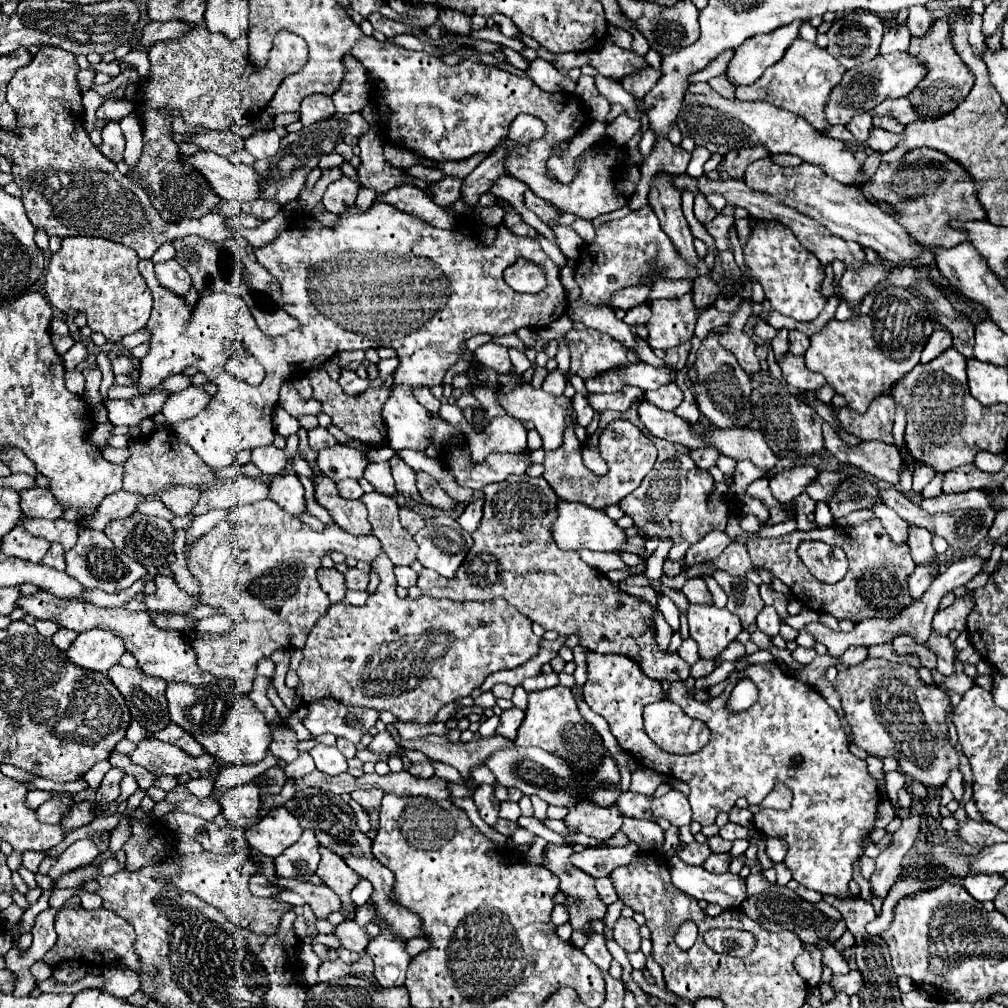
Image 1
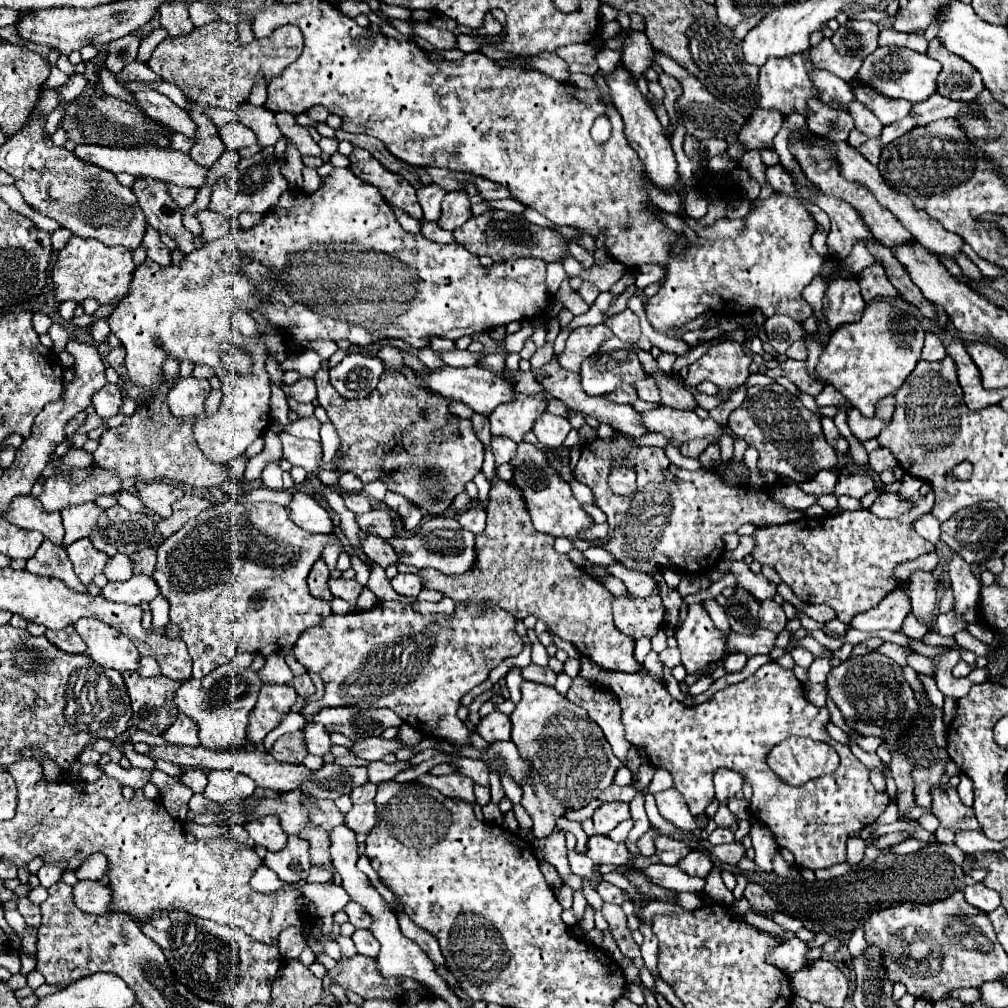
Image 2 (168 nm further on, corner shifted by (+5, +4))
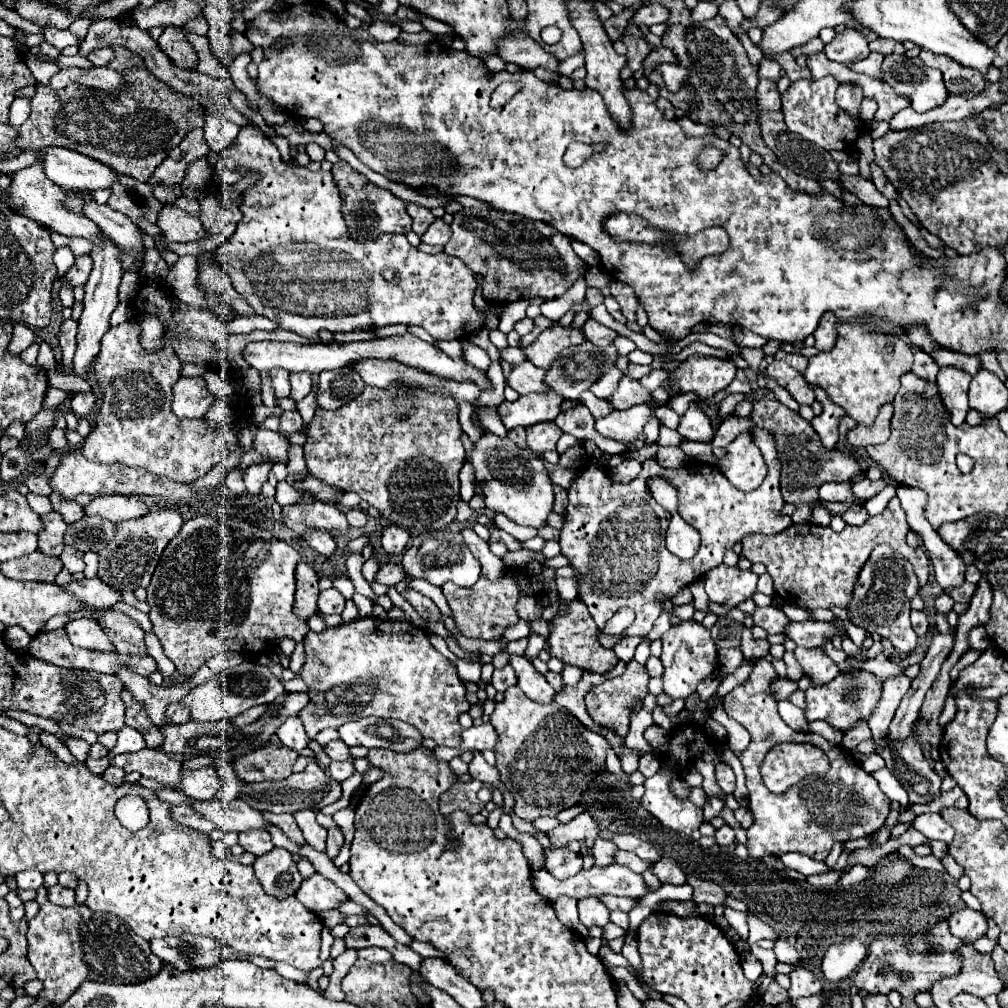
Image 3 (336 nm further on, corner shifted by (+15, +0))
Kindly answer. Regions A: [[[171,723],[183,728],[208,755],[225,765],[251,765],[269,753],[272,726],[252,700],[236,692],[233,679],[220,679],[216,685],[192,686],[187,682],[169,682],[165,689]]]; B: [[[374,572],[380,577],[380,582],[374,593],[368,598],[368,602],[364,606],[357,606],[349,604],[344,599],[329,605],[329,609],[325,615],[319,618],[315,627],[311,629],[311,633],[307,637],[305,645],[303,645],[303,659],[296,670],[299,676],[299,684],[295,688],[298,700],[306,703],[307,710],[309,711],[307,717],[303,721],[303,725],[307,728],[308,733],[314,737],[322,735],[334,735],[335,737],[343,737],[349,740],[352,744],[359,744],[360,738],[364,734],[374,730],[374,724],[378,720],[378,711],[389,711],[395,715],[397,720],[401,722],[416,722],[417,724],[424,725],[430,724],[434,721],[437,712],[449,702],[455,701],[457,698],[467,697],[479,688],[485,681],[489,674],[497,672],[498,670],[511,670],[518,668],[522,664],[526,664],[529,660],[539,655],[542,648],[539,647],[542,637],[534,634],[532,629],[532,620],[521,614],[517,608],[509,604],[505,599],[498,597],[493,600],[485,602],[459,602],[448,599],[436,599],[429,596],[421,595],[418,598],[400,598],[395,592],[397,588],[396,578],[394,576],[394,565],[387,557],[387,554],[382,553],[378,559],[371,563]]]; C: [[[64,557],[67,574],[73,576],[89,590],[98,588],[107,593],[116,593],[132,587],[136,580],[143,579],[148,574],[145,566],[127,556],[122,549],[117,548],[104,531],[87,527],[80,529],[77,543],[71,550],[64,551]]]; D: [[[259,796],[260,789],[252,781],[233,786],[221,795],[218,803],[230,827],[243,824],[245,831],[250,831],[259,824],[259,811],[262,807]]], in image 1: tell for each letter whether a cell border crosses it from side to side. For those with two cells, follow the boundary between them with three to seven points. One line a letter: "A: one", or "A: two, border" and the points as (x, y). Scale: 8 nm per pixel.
A: one
B: two, border (306, 703), (313, 699), (319, 699), (323, 695), (330, 694), (346, 703), (378, 710)
C: one
D: one

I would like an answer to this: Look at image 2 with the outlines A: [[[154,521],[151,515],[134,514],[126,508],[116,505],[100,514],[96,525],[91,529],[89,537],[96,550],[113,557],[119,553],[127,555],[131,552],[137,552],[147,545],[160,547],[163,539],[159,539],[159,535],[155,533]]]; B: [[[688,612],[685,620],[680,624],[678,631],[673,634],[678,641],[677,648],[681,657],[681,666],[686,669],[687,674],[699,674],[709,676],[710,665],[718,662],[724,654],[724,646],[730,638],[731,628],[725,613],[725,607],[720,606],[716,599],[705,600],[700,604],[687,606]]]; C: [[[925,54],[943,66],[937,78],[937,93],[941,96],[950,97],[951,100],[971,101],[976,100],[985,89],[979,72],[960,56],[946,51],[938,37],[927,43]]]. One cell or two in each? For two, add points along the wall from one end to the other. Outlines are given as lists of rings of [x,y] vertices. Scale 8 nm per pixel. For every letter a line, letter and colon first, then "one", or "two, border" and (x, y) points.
A: one
B: two, border (701, 603), (713, 625), (726, 640)
C: one

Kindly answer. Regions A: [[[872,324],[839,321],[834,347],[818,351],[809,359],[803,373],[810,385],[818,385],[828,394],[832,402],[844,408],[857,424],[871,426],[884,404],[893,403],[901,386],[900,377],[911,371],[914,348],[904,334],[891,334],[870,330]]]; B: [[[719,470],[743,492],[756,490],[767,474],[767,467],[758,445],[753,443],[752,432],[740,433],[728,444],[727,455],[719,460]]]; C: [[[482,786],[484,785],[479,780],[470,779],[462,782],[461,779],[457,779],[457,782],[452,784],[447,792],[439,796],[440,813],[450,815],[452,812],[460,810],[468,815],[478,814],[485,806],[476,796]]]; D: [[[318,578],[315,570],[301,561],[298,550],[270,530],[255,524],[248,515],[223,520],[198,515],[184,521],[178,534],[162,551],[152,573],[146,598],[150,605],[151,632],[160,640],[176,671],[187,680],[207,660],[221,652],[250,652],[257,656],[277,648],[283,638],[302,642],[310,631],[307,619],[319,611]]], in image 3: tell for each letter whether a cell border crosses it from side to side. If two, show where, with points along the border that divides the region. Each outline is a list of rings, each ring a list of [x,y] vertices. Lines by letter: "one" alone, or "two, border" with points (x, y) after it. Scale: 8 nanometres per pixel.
A: one
B: one
C: one
D: two, border (300, 560), (295, 566), (294, 572), (295, 590), (292, 610), (301, 618), (306, 619)

